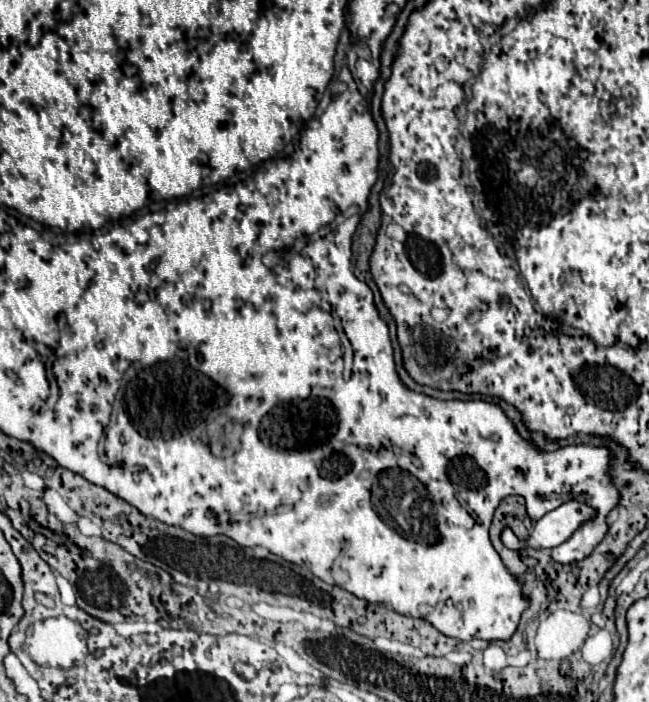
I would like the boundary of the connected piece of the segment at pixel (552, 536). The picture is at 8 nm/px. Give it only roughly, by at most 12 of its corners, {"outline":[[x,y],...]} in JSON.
{"outline":[[570,500],[534,524],[526,542],[508,528],[512,548],[554,548],[568,540],[594,510]]}

